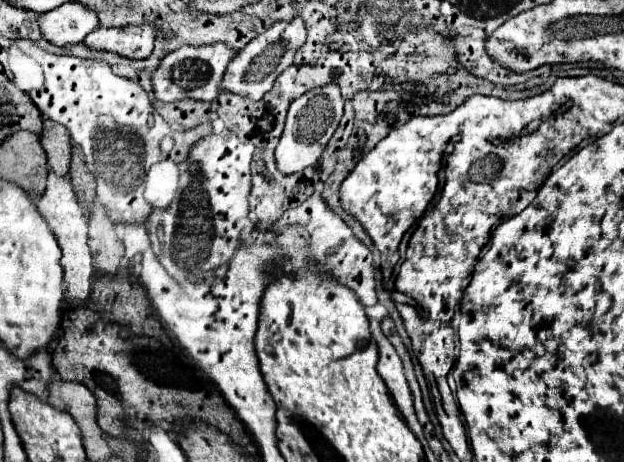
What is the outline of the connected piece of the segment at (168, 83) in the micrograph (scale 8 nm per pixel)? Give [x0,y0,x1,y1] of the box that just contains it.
[153,44,239,102]

